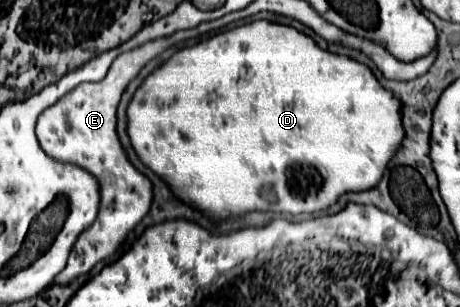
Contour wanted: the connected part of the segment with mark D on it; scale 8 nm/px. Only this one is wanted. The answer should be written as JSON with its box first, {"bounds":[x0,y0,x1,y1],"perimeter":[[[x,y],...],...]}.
{"bounds":[127,19,405,223],"perimeter":[[[259,19],[213,35],[211,39],[197,45],[183,47],[175,51],[165,63],[161,63],[153,73],[149,73],[127,105],[127,135],[139,161],[161,181],[165,181],[177,199],[181,199],[191,209],[199,209],[211,223],[221,223],[229,217],[239,217],[251,211],[275,211],[289,215],[315,213],[331,207],[343,193],[359,193],[375,187],[405,139],[401,107],[403,105],[393,95],[393,91],[387,91],[367,65],[321,49],[309,35],[297,31],[295,27]]]}

